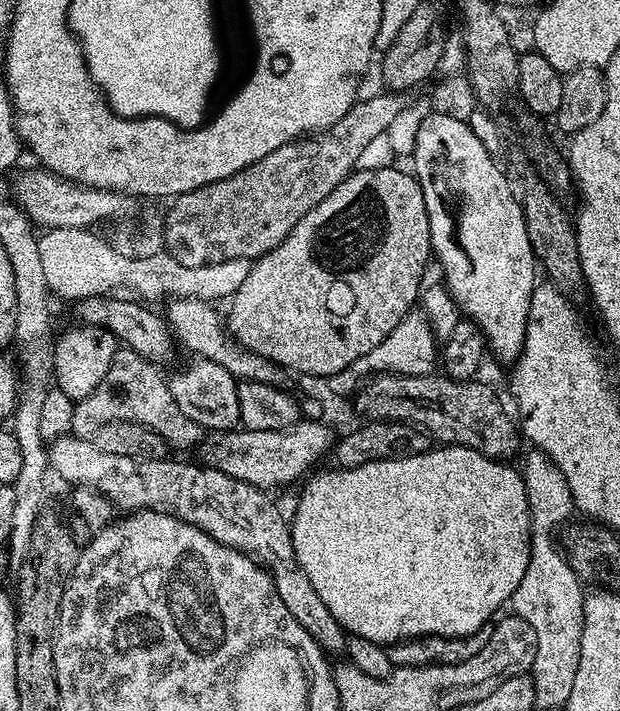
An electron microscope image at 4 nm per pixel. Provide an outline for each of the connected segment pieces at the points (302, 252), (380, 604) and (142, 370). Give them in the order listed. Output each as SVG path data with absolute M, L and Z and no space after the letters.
M393 166L382 170L356 170L343 180L310 214L306 214L290 230L287 238L274 250L267 252L265 256L259 256L249 267L244 281L235 289L232 296L232 305L226 314L226 329L233 340L236 340L247 351L261 355L270 362L280 364L289 373L301 372L304 376L336 376L339 377L358 358L370 354L374 346L378 346L402 322L402 318L413 311L414 305L422 295L424 280L424 263L433 255L432 239L430 238L430 222L426 214L426 198L420 189L420 183L416 181L411 171L399 172L399 167Z
M436 446L427 452L419 452L416 456L371 460L353 468L332 466L329 472L317 471L307 477L308 485L296 504L296 513L291 513L290 516L294 554L298 558L298 566L306 570L306 578L310 578L314 590L318 590L318 598L326 602L326 610L334 614L345 633L385 646L415 636L465 636L474 634L489 623L501 611L499 608L511 601L522 582L522 574L526 574L526 566L530 566L532 519L530 506L526 502L523 475L517 469L515 472L508 464L511 463L500 458L486 457L469 448Z
M117 350L114 362L110 362L110 370L106 370L106 378L86 398L75 401L74 422L71 435L78 439L92 440L106 422L134 422L146 426L154 434L164 439L169 449L192 448L201 443L202 430L182 410L178 410L178 402L168 389L168 380L159 372L157 365L144 356L131 350Z

